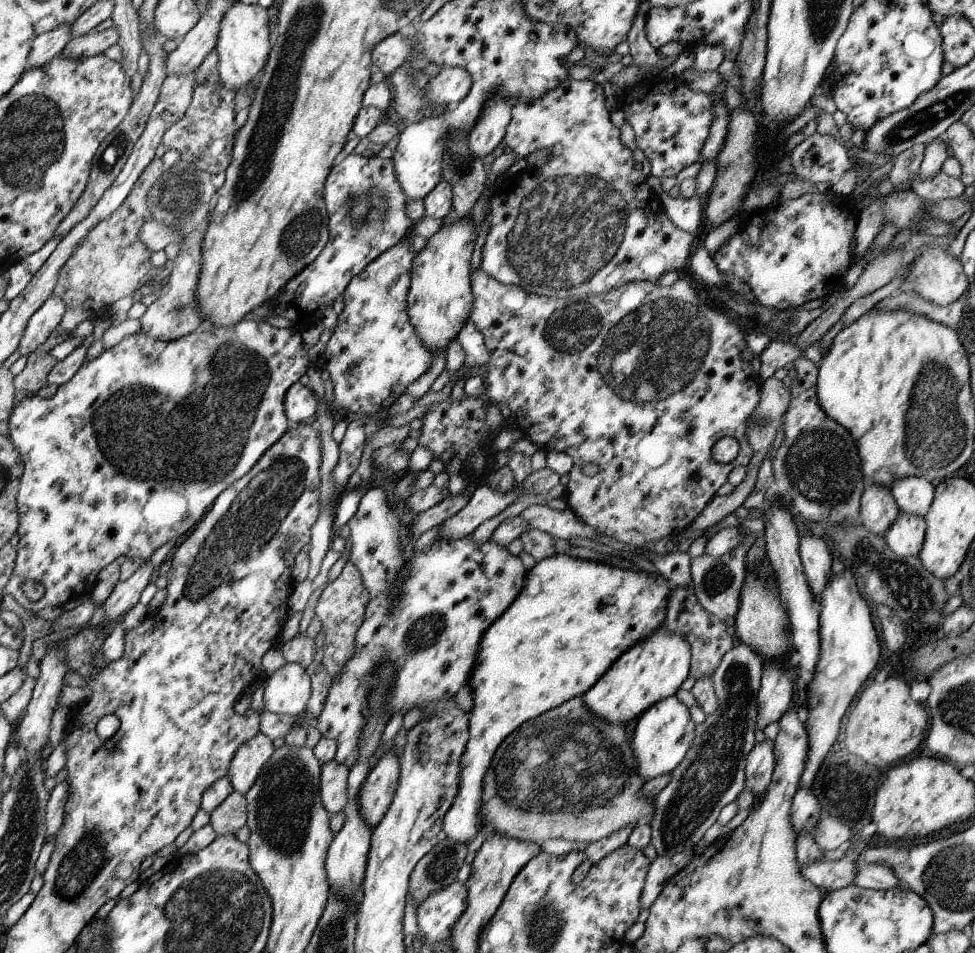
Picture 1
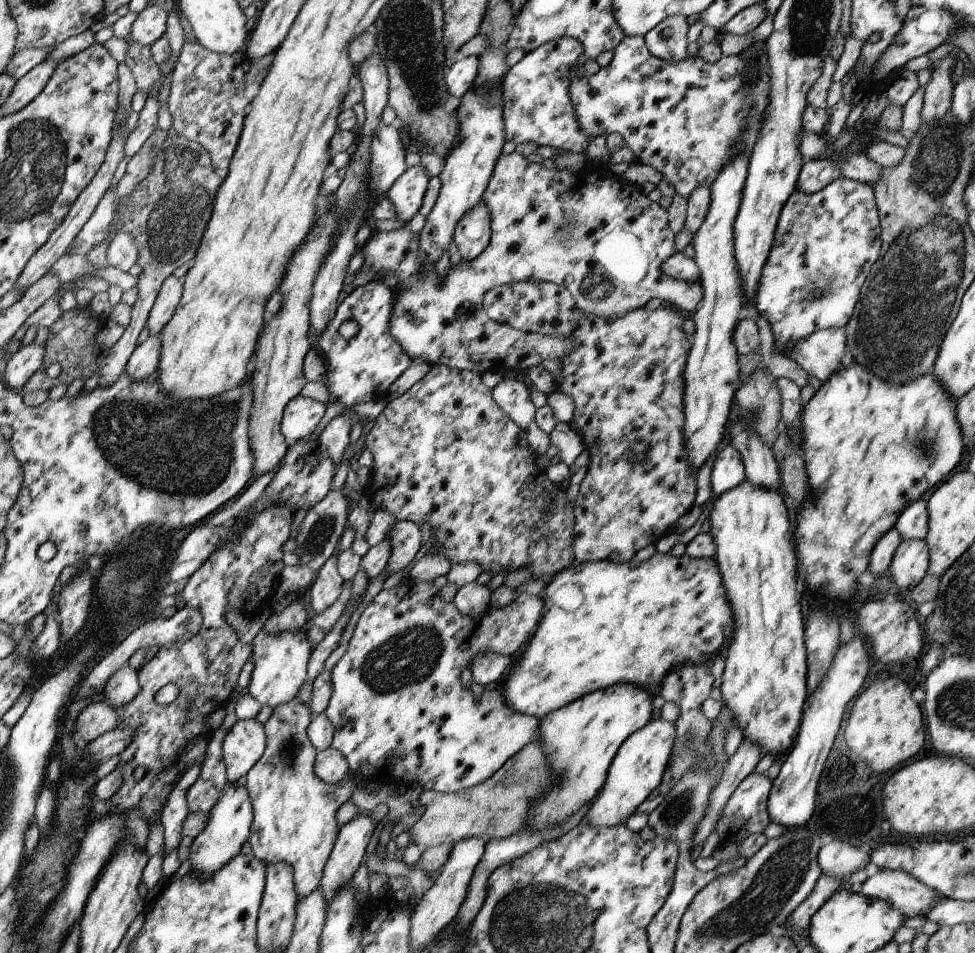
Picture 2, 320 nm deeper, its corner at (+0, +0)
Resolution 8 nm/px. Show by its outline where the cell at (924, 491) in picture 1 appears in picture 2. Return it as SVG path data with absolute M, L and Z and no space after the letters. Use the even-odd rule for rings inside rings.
M918 499L908 505L902 511L894 526L900 533L901 539L924 541L927 535L928 515L926 500Z

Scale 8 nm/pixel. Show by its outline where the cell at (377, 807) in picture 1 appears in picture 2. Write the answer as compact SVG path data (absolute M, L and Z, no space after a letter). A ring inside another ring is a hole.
M361 812L348 825L342 826L337 845L333 846L333 852L325 866L319 886L327 904L340 889L352 881L354 872L360 866L360 860L366 854L372 834L374 834L372 818L364 816Z

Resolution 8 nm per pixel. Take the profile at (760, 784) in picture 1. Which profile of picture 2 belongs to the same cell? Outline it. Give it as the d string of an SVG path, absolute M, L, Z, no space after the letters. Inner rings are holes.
M754 772L750 773L735 788L726 806L722 809L721 817L715 828L720 846L728 846L732 843L737 846L740 842L744 842L748 836L764 832L768 823L771 822L767 809L767 800L772 790L772 783L773 781L768 778L767 774Z

